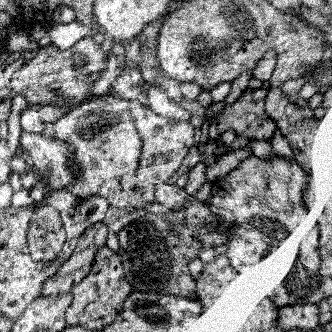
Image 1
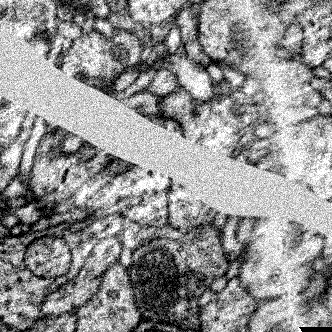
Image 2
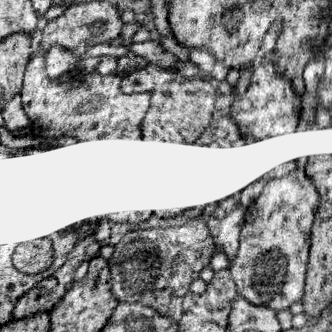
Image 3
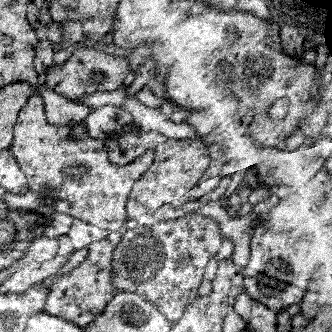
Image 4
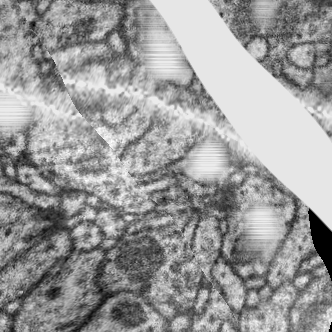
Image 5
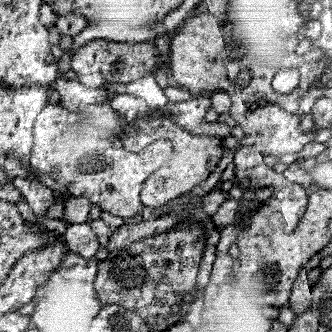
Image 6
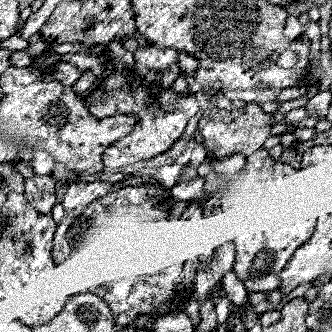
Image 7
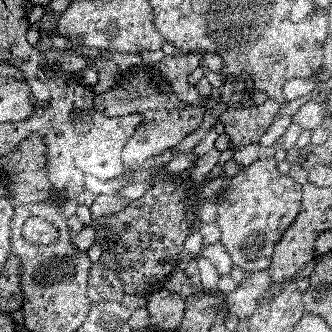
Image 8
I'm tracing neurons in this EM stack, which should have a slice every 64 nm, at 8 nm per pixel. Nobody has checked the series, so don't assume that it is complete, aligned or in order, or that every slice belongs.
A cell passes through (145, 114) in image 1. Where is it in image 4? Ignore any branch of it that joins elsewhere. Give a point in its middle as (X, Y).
(179, 164)

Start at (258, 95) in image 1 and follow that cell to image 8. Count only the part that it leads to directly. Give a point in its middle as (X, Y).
(245, 125)

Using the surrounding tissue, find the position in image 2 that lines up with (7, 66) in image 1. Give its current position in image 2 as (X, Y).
(54, 54)

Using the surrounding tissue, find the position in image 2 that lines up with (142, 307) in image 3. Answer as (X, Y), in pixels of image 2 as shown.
(159, 322)

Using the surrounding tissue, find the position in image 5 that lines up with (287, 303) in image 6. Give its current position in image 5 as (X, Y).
(262, 274)

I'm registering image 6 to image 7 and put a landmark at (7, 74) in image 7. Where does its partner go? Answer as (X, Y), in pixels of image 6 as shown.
(41, 117)

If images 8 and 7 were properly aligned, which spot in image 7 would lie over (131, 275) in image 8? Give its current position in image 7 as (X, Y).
(117, 304)

